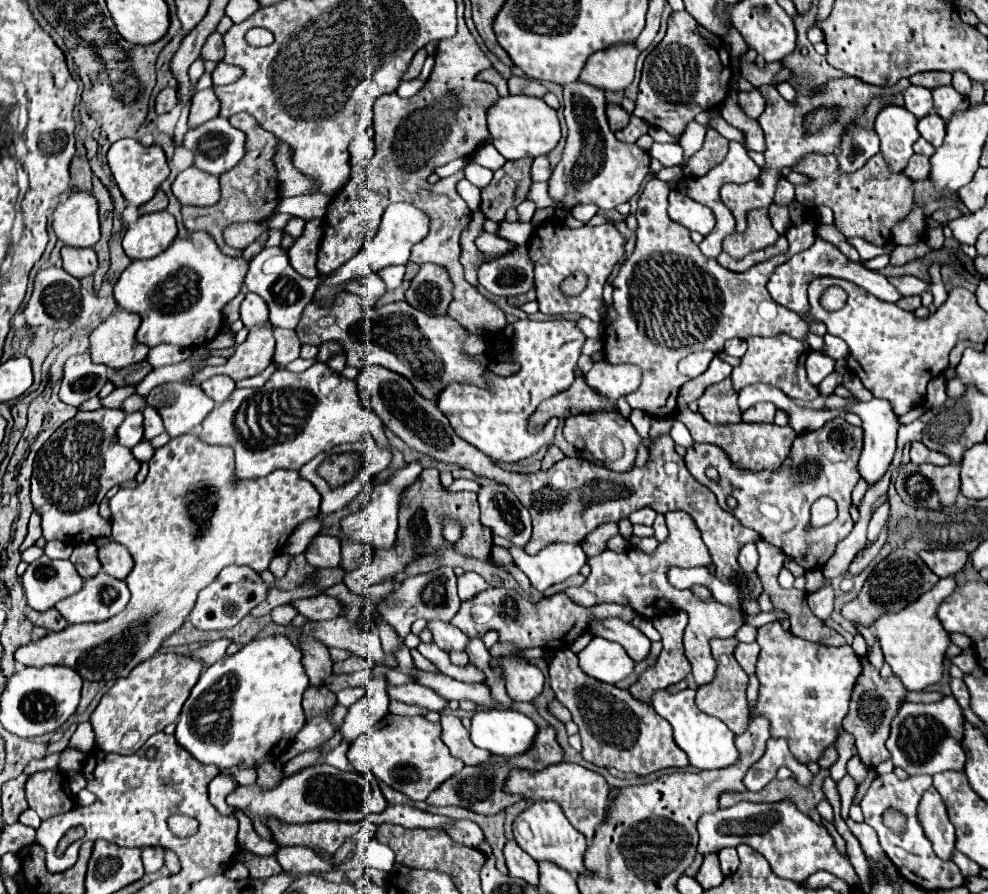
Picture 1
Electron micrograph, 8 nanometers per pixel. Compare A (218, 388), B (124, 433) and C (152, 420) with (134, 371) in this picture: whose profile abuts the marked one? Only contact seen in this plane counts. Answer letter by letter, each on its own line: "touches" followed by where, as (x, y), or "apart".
A: apart
B: apart
C: apart

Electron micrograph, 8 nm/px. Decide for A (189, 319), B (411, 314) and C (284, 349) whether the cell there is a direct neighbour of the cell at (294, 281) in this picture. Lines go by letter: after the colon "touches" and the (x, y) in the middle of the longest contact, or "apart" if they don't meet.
A: touches (245, 275)
B: touches (302, 313)
C: touches (282, 328)

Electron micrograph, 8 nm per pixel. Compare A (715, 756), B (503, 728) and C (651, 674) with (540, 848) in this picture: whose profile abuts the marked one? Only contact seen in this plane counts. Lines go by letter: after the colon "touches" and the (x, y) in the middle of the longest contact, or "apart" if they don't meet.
A: apart
B: apart
C: apart

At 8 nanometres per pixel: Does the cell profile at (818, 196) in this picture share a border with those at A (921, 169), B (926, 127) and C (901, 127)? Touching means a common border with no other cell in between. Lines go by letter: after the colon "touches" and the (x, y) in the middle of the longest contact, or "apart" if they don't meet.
A: touches (908, 176)
B: apart
C: touches (888, 165)

